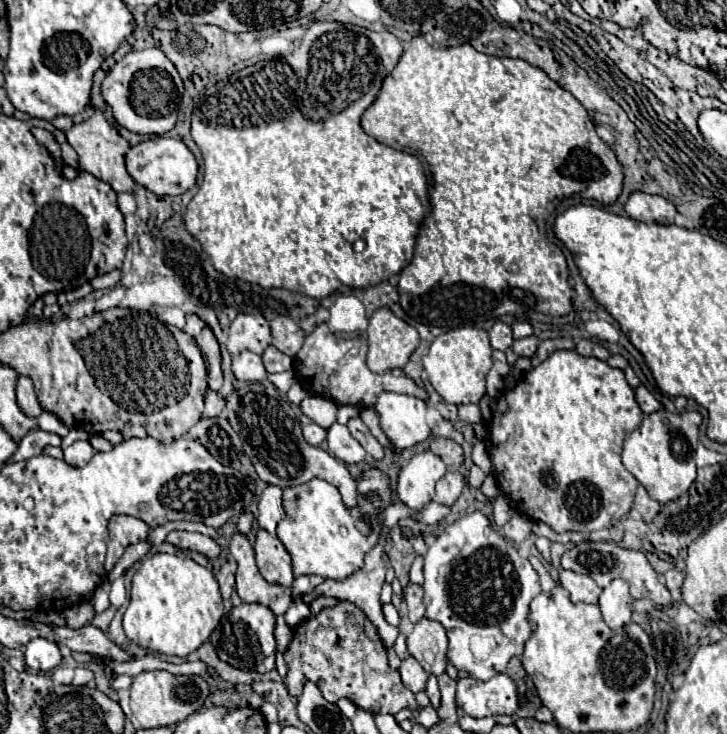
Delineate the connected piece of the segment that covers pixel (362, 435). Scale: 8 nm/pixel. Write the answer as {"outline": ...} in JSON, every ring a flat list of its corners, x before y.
{"outline":[[352,417,352,419,348,421,348,431,350,431,350,435,366,449,368,455,372,455,374,459,382,459,382,457,384,457,382,445,380,445,378,439,370,433,370,429,362,423,360,417]]}

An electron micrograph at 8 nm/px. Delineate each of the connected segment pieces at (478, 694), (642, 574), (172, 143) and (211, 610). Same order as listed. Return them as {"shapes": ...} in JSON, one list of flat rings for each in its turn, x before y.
{"shapes":[[[498,673,490,681,478,681,472,677,458,679,456,703,470,717,488,717,496,713,512,715,518,709,518,695,514,681]],[[584,541,580,545,574,545,572,549,568,549,562,555,562,567,570,569,574,573,592,577,600,587,606,587,612,579,624,579,630,585,634,599,648,597,654,605,670,605,674,601,670,591,664,587,660,575,652,569,652,565,648,563,648,559,642,551,624,549,612,541]],[[152,137,142,141,126,153,126,169,134,181,140,181,142,187,156,195,180,195,196,183,198,163,188,147,180,139,172,137]],[[156,553,140,561,130,589,130,605,124,613,124,631,140,647,186,657,196,651,216,629,224,615,218,583,210,569,190,557]]]}

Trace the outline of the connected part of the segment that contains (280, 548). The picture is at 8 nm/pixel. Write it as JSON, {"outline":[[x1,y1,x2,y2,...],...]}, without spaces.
{"outline":[[258,529,254,551,256,551,258,569,268,583,276,583,284,587,292,585,294,573,290,565,290,555,278,537,270,535,266,529]]}

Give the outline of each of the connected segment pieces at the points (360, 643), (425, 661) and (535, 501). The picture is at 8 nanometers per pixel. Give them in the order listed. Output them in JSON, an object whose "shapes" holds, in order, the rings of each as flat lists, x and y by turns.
{"shapes":[[[338,601,338,605,322,609,318,615,296,625,284,659,288,663,286,687,294,697,302,695,306,681,314,681,330,703,346,697,364,711,390,715,404,707,418,709,414,693,402,685,398,671,388,667,386,647,376,625,350,601]],[[422,619,414,625,414,631,408,635,408,651,430,675,442,675,448,661,446,661,446,647,448,639,444,627,438,621]],[[554,351,538,367,526,373,520,387,514,387,496,401,488,425,488,453,496,483,520,513,550,525,554,531,592,533,610,527,614,517,626,517,632,509,638,481,622,465,620,453,626,435,640,425,642,415,634,399,634,389,626,383,620,369,596,357,582,357,576,351]]]}

